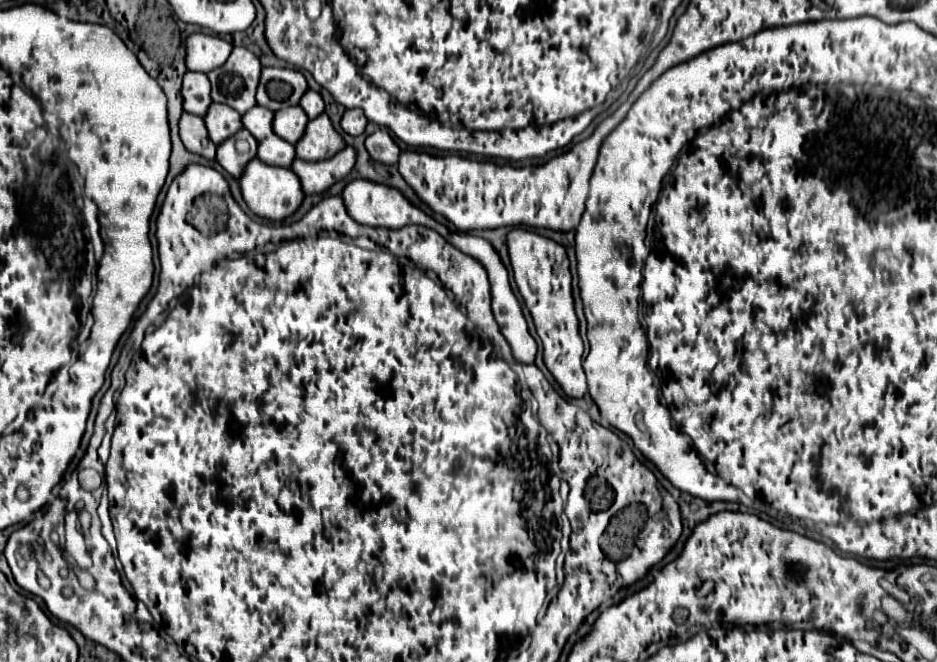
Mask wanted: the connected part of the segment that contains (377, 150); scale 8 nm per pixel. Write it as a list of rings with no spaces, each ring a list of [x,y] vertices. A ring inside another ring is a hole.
[[[378,129],[372,135],[366,137],[366,149],[374,161],[380,161],[384,165],[396,165],[400,157],[398,143],[390,137],[386,129]]]

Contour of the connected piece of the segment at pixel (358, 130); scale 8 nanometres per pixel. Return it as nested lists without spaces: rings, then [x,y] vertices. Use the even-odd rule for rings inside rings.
[[[346,109],[344,117],[342,117],[342,129],[348,135],[362,135],[366,125],[368,125],[368,119],[362,109]]]

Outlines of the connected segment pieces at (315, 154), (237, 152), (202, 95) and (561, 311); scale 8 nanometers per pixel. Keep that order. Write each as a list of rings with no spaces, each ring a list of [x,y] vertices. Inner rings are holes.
[[[322,113],[318,119],[312,119],[296,143],[296,157],[304,161],[322,161],[334,157],[338,151],[346,147],[342,135],[334,129],[330,117]]]
[[[240,129],[240,133],[232,135],[230,139],[218,145],[216,159],[234,179],[240,179],[248,161],[256,157],[256,151],[258,151],[258,141],[252,137],[252,133]]]
[[[188,71],[182,85],[182,97],[184,97],[184,111],[204,117],[208,107],[212,105],[210,97],[210,81],[204,73],[192,73]]]
[[[512,229],[508,233],[508,253],[514,269],[514,279],[526,301],[528,311],[532,313],[536,333],[542,339],[544,363],[560,383],[564,393],[572,399],[580,399],[588,391],[586,373],[582,369],[584,345],[578,333],[578,319],[574,313],[572,301],[572,275],[568,267],[568,257],[562,245],[526,229]]]

